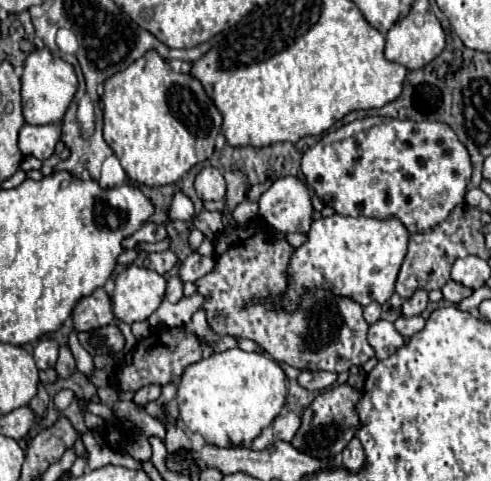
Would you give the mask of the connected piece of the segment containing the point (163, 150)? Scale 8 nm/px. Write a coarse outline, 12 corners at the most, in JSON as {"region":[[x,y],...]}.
{"region":[[149,50],[103,92],[103,138],[133,182],[213,154],[221,114]]}

